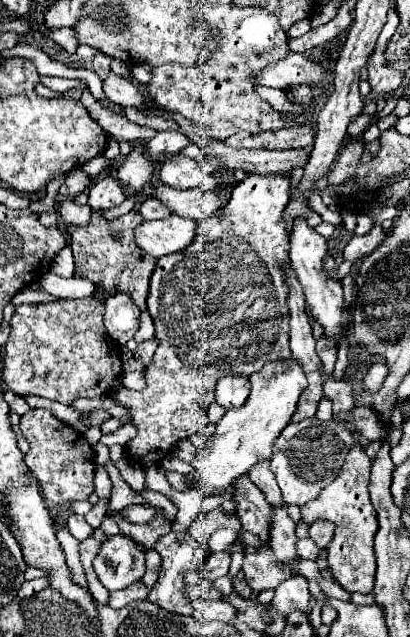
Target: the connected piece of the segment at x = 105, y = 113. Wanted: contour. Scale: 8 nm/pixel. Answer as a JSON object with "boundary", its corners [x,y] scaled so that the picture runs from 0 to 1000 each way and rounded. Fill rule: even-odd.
{"boundary":[[[198,138],[198,141],[168,141],[149,151],[173,151],[183,157],[193,157],[222,179],[222,185],[256,204],[261,214],[280,217],[280,220],[368,220],[378,214],[378,204],[363,204],[363,201],[344,201],[324,192],[315,192],[300,179],[285,179],[285,176],[271,176],[261,173],[256,166],[246,166],[227,148],[212,141],[212,138]]]}

